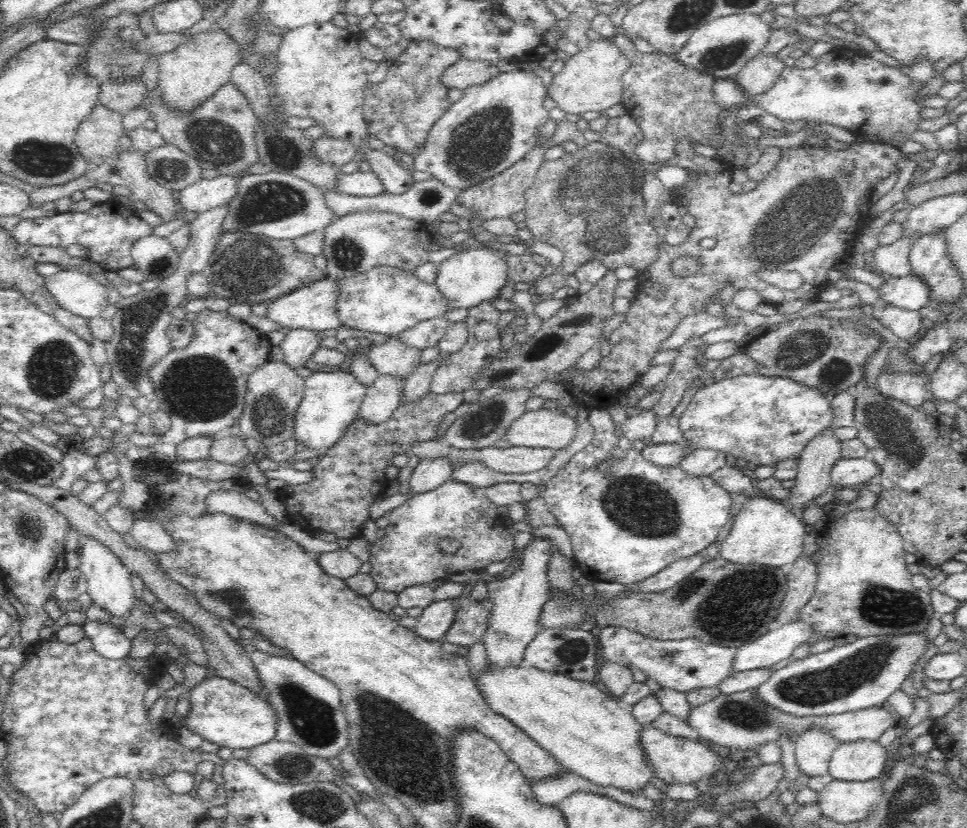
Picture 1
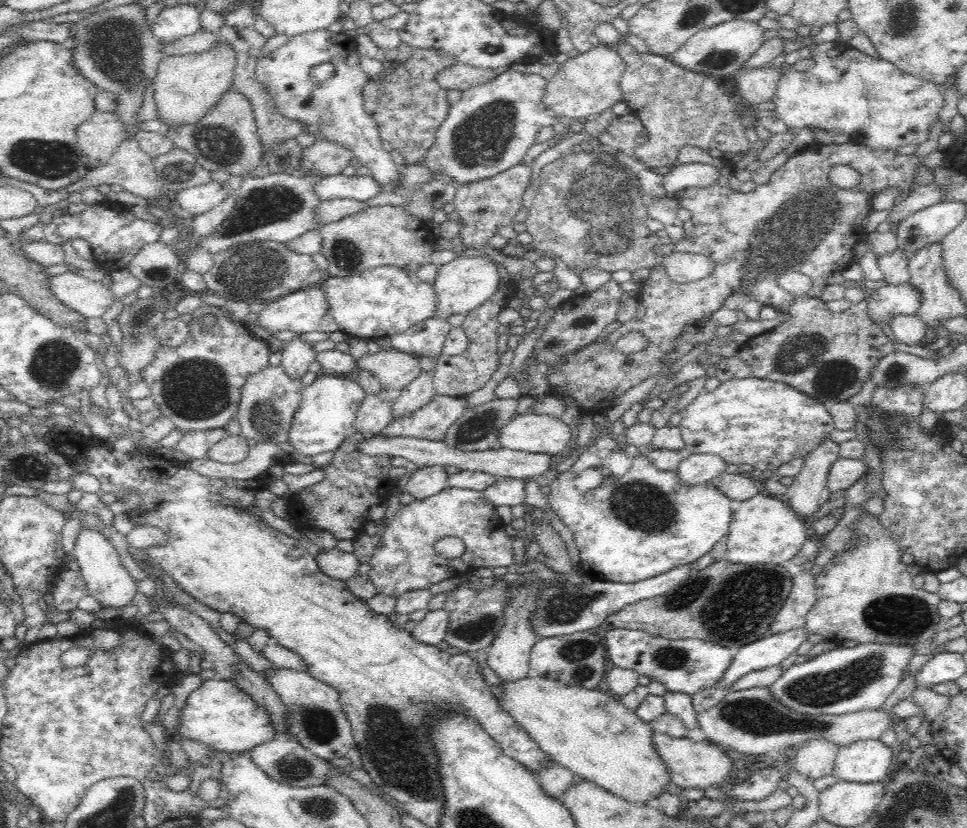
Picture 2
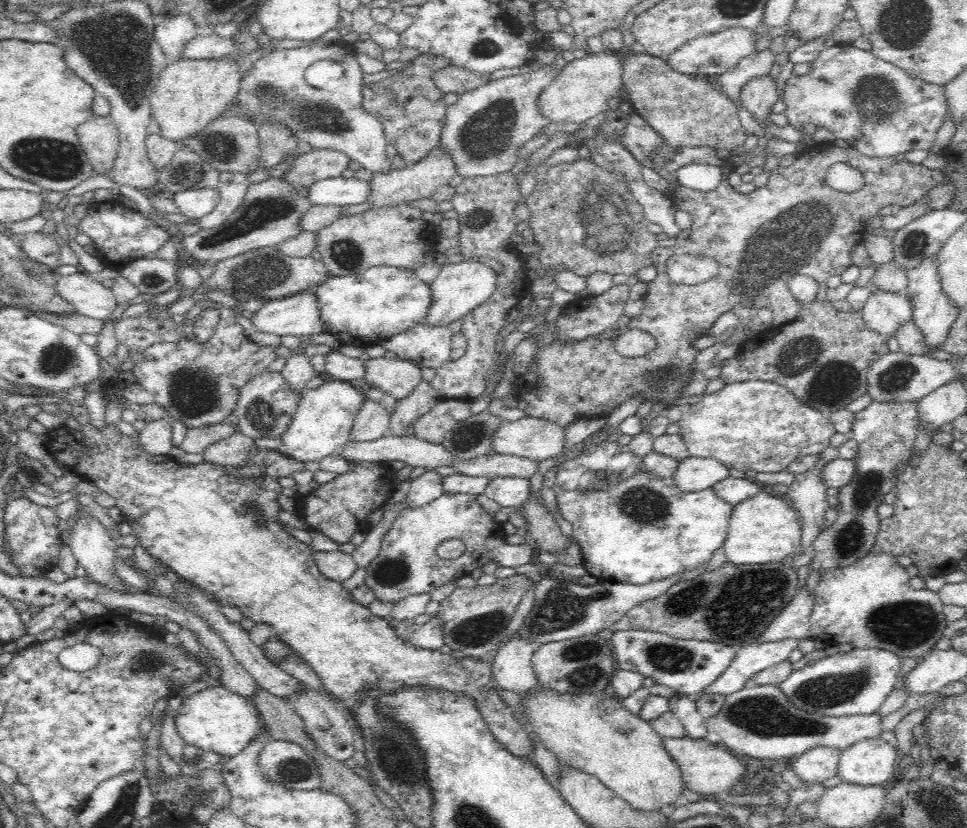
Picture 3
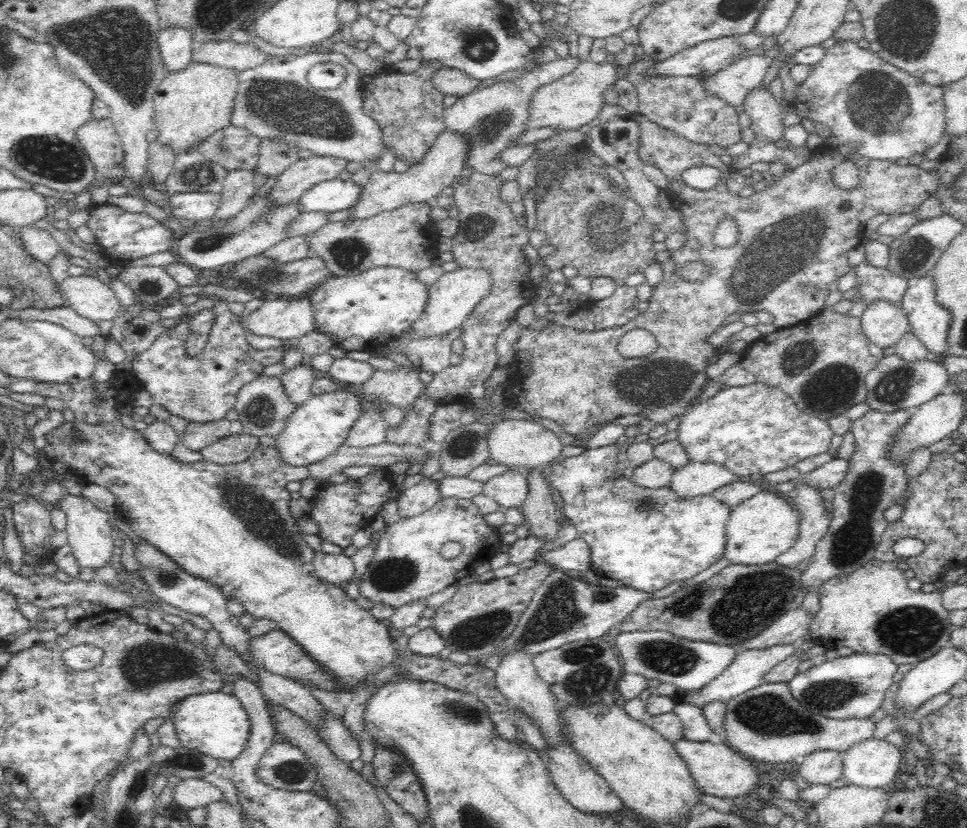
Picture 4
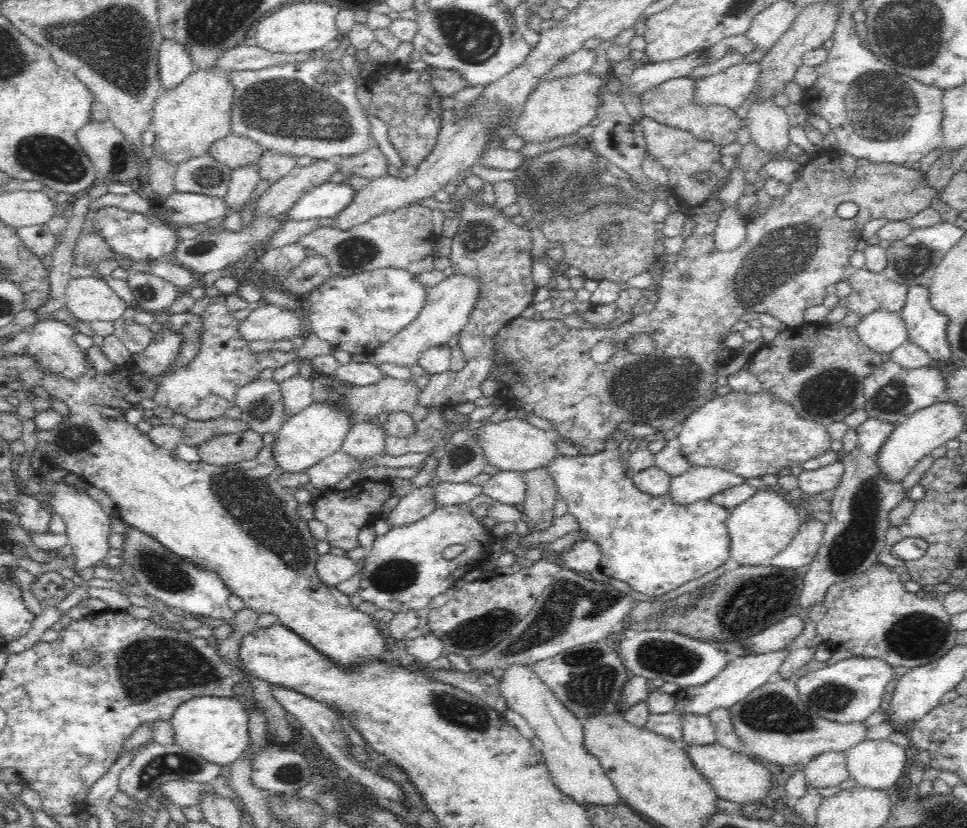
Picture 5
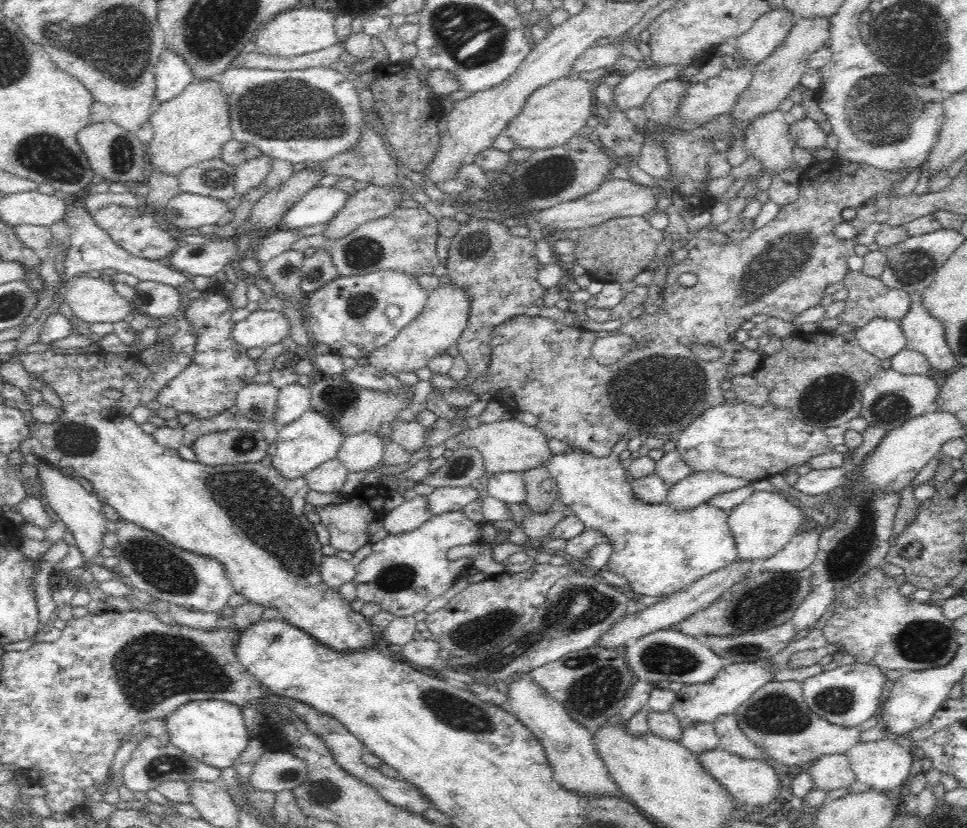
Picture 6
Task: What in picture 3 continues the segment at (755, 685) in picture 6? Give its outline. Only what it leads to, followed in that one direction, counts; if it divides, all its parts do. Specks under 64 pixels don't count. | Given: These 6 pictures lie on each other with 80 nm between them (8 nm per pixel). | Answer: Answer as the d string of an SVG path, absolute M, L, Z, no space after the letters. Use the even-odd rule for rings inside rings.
M787 638L781 641L771 643L752 643L747 646L743 646L739 650L736 650L733 661L729 664L728 668L724 670L722 674L708 688L702 690L699 694L693 697L694 701L697 701L702 695L720 695L726 698L743 688L754 686L754 677L763 670L782 662L790 658L790 653L796 650L798 646L798 639Z

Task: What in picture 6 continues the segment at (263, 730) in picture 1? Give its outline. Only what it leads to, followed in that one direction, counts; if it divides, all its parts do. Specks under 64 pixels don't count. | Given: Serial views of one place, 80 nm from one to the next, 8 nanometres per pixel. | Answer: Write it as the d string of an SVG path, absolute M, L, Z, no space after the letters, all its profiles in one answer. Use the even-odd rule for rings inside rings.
M212 699L187 702L164 718L169 744L208 766L220 770L232 767L251 739L242 714L239 706L229 702Z

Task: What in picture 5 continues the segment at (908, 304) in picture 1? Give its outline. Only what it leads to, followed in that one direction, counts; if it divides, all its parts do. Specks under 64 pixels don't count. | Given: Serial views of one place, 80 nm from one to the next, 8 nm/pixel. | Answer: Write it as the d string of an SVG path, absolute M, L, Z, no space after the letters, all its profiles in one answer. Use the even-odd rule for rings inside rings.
M886 309L872 311L854 329L860 342L880 356L891 354L907 341L906 327L901 315Z

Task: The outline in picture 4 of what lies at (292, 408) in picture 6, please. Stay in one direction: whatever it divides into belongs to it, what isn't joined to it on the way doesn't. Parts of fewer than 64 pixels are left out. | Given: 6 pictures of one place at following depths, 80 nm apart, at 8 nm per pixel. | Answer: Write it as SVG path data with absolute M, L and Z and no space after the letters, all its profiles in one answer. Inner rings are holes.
M297 364L294 369L282 373L280 380L294 410L300 408L313 395L310 388L315 379L310 365L306 367Z

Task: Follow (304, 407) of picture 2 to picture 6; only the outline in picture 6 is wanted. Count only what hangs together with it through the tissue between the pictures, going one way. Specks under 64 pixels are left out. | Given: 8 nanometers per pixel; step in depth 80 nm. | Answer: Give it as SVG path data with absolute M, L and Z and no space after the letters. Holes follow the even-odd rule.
M310 409L291 425L278 428L275 441L269 444L267 452L272 467L285 480L292 482L334 460L343 439L340 429L328 417Z

